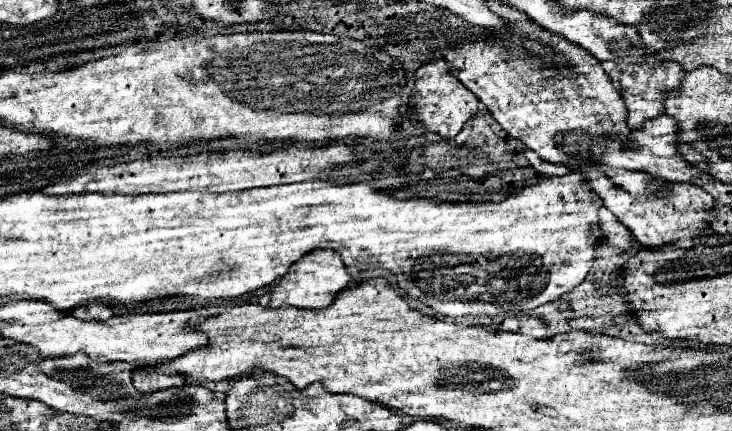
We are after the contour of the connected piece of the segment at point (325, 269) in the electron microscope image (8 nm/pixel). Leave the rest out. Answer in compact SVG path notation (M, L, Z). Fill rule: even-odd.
M313 250L313 254L307 254L299 262L295 262L289 272L271 288L271 302L269 306L295 306L295 308L307 308L317 310L333 304L333 298L345 290L351 284L351 276L347 268L341 264L341 256L335 250Z

